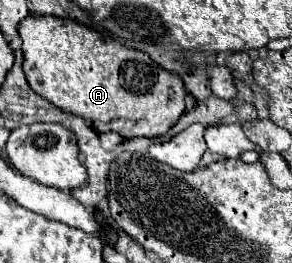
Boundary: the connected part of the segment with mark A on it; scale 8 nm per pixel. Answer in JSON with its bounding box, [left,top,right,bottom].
[19,17,185,139]

